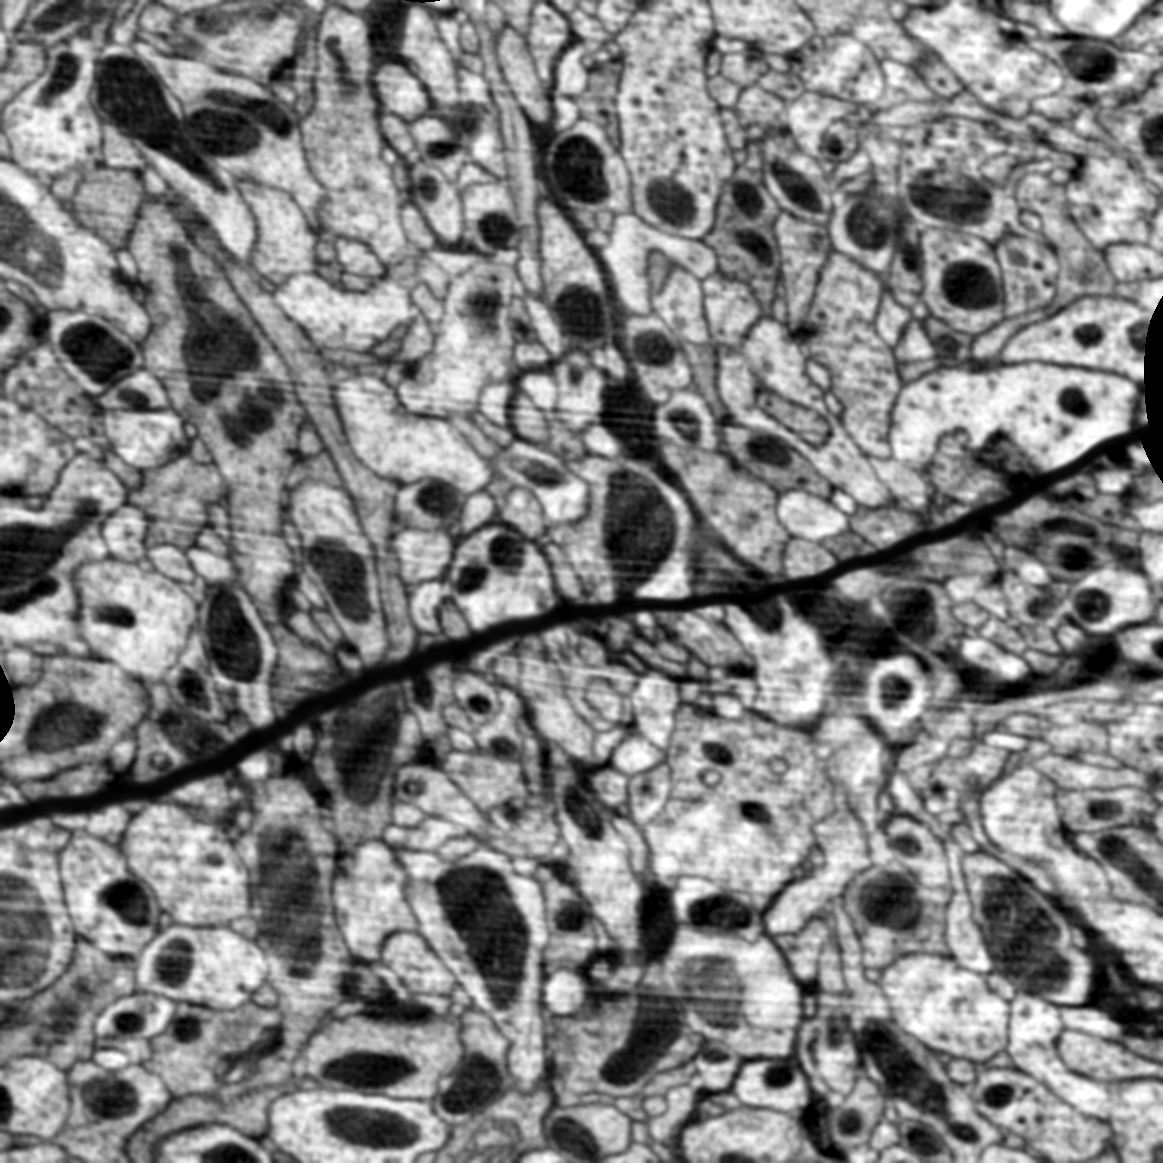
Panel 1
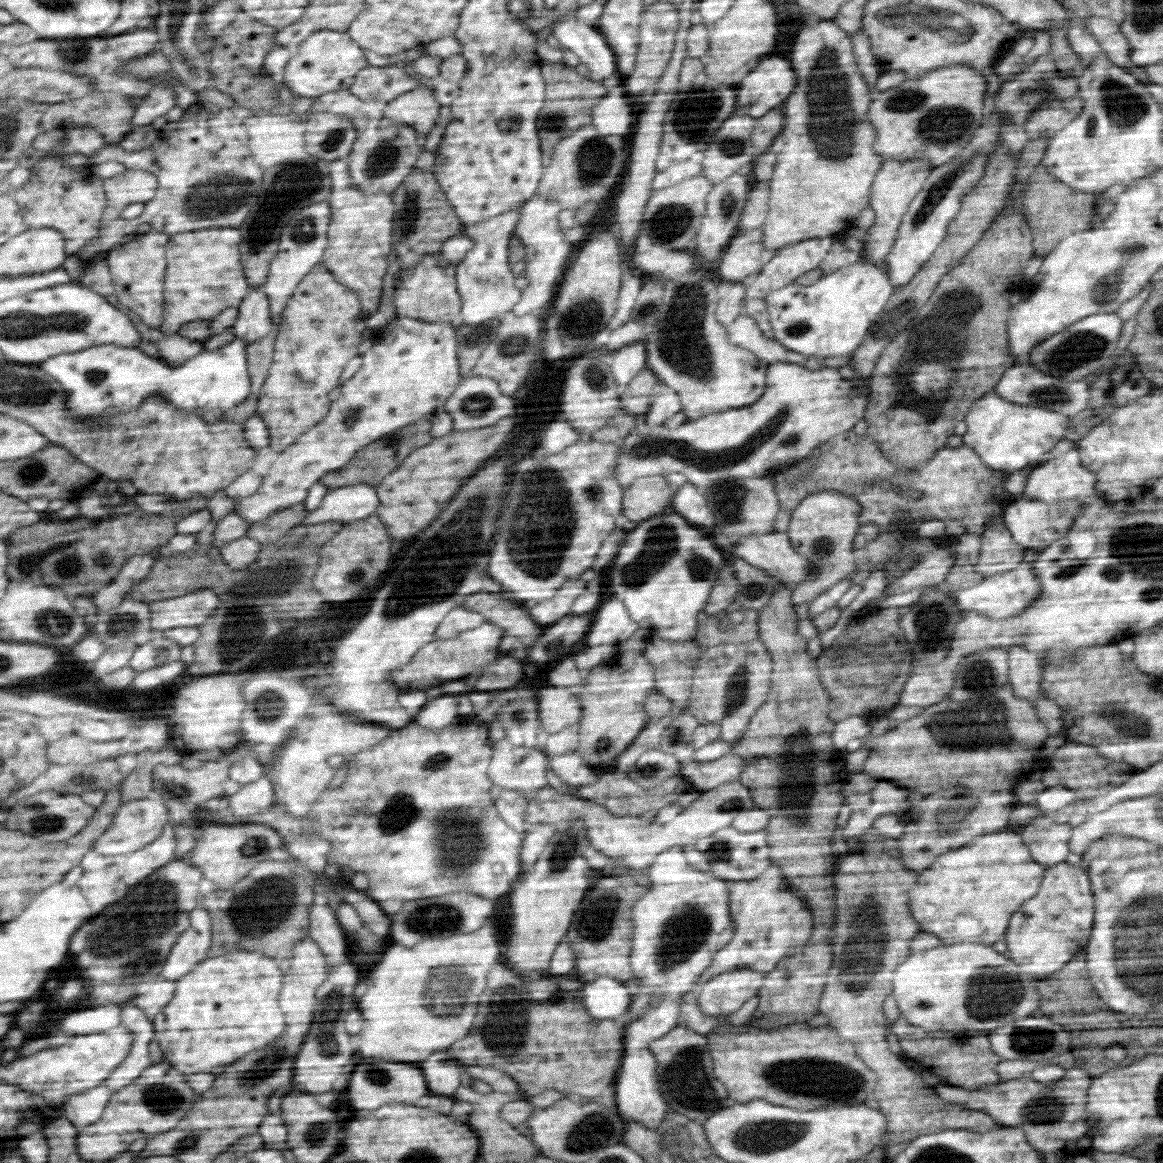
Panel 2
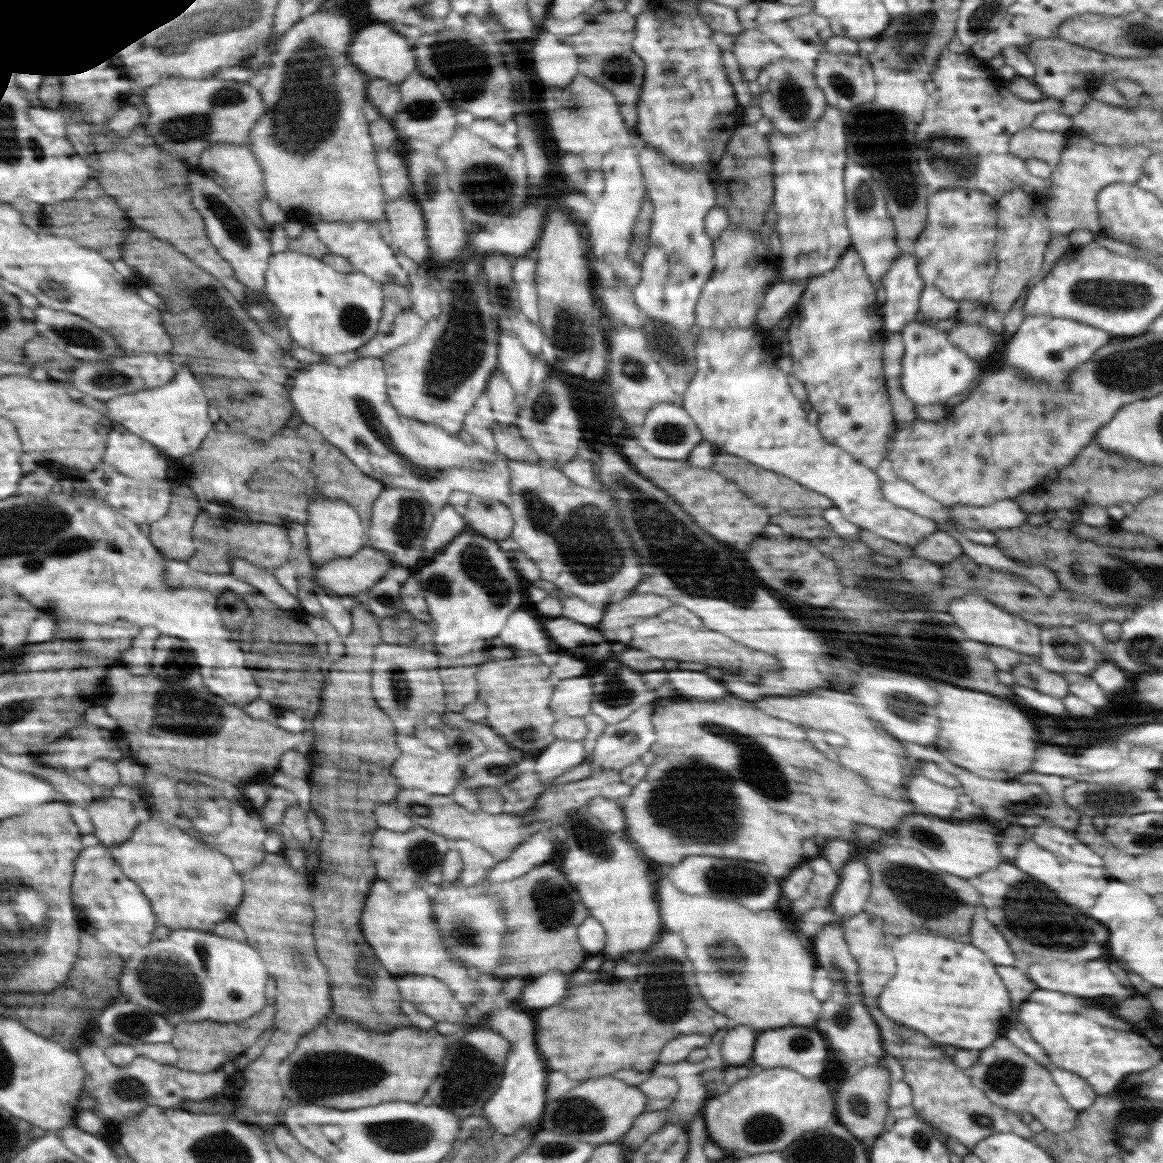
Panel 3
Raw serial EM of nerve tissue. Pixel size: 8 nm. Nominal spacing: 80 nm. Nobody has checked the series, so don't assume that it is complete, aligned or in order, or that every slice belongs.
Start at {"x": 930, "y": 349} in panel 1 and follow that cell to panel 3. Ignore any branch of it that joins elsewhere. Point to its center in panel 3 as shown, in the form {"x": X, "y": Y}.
{"x": 903, "y": 293}

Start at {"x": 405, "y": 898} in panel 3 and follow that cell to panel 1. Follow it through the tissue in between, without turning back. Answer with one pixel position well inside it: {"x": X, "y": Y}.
{"x": 370, "y": 888}

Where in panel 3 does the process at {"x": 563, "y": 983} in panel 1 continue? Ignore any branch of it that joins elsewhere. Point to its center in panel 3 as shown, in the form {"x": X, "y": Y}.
{"x": 548, "y": 991}

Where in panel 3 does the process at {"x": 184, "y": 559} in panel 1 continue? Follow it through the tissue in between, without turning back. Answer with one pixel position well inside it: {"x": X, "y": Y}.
{"x": 174, "y": 536}

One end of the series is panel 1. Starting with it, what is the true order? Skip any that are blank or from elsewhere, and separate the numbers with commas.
1, 2, 3

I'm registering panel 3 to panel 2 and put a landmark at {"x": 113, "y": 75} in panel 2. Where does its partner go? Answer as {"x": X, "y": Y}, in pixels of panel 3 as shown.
{"x": 1055, "y": 25}

